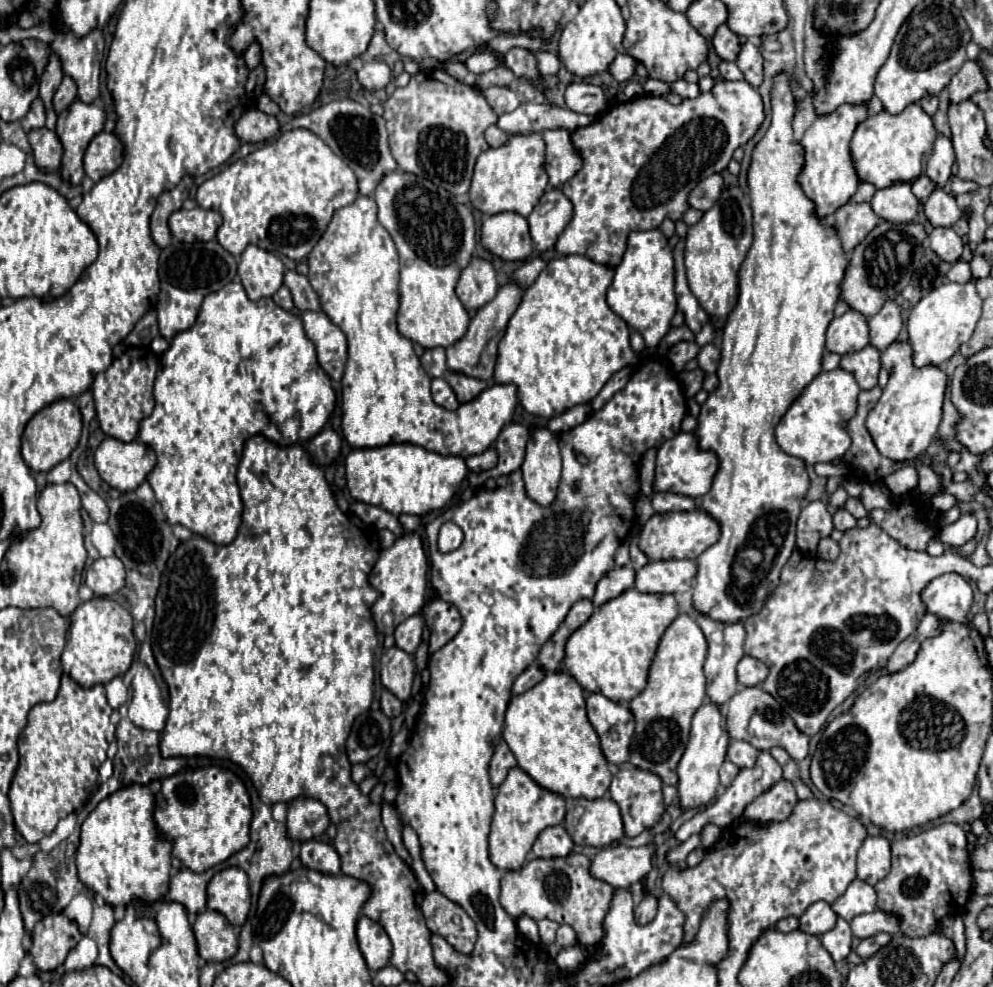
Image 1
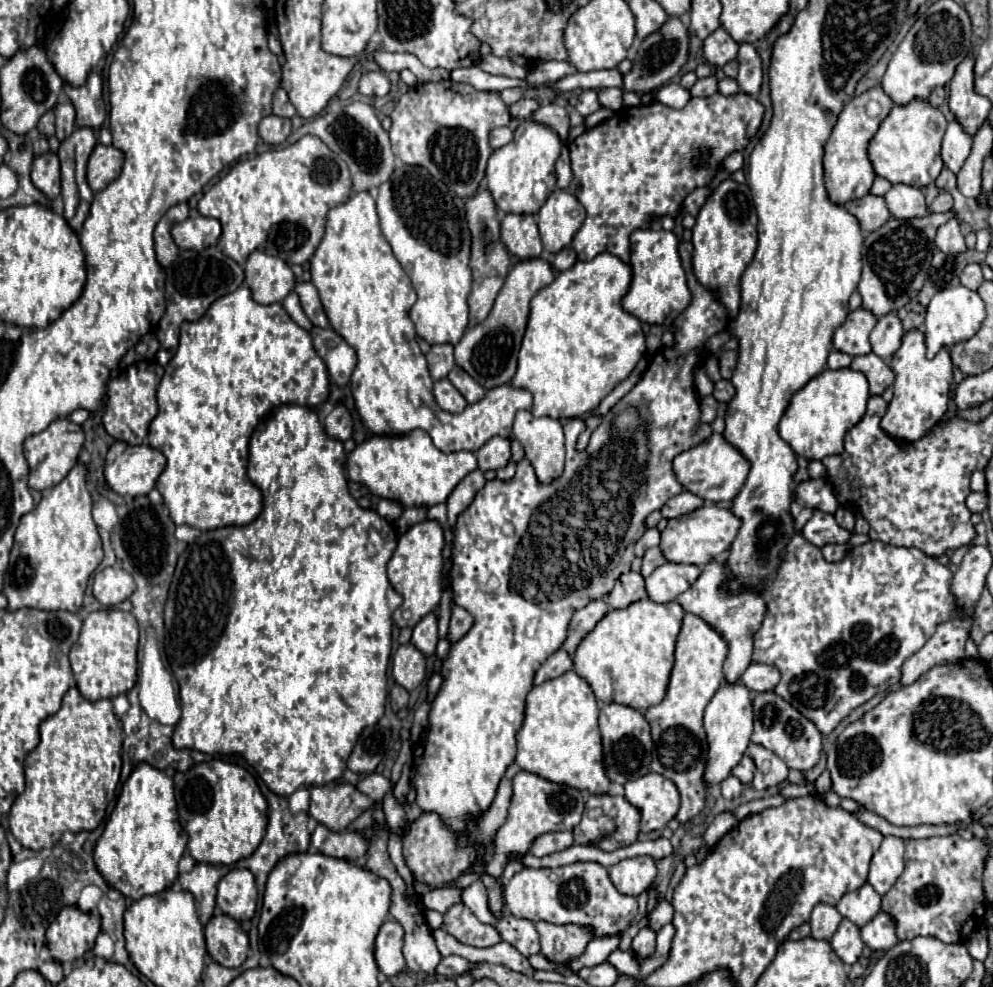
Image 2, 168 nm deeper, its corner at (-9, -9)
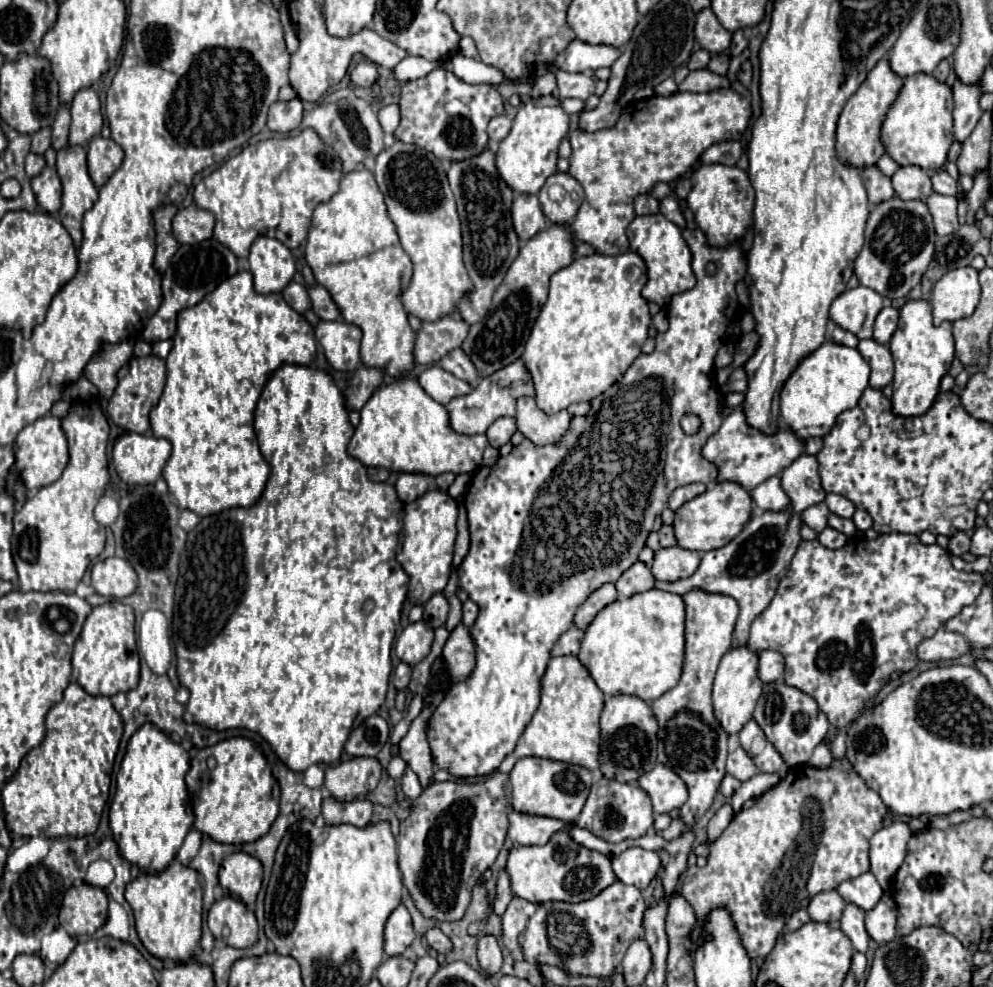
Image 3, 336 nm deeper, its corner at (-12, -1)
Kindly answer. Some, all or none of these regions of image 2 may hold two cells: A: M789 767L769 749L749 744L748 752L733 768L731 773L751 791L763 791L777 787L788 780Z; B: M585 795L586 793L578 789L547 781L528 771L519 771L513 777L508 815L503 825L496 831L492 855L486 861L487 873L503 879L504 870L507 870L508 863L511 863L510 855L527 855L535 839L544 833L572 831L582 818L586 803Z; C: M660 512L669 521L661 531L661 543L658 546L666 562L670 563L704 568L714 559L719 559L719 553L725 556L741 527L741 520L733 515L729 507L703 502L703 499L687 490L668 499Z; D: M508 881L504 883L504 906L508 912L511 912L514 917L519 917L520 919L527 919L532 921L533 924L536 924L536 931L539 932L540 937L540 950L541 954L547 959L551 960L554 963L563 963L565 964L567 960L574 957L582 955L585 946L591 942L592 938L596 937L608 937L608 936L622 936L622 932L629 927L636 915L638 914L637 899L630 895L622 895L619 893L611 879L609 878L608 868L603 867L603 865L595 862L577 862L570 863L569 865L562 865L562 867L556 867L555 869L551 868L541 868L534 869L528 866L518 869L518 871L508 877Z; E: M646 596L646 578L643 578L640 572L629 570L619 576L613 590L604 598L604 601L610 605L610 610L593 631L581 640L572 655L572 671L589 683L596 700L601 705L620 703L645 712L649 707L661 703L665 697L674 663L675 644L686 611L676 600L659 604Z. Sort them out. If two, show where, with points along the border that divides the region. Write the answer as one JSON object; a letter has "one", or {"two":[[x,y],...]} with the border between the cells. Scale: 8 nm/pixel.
{"A":{"two":[[748,752],[755,766],[755,772],[749,787]]},"B":"one","C":{"two":[[704,502],[695,510],[669,520]]},"D":{"two":[[536,924],[540,920],[554,924],[577,924],[587,927],[592,937]]},"E":{"two":[[645,598],[639,598],[623,608],[610,608]]}}

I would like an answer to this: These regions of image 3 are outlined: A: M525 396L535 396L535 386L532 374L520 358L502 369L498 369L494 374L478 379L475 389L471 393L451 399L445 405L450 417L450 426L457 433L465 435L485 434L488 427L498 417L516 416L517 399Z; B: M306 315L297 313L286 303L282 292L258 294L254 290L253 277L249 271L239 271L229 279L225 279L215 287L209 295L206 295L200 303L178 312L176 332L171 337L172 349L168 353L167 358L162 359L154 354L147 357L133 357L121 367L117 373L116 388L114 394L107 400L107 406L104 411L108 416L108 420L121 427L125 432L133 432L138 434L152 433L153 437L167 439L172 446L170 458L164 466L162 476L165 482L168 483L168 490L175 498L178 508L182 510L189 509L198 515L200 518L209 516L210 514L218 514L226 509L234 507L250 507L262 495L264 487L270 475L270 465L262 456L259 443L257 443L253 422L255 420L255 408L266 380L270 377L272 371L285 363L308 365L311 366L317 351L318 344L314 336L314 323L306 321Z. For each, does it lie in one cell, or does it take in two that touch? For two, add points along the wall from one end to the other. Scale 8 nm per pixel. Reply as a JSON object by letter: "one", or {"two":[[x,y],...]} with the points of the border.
{"A":"one","B":{"two":[[165,359],[165,383],[157,403],[149,411],[150,432]]}}

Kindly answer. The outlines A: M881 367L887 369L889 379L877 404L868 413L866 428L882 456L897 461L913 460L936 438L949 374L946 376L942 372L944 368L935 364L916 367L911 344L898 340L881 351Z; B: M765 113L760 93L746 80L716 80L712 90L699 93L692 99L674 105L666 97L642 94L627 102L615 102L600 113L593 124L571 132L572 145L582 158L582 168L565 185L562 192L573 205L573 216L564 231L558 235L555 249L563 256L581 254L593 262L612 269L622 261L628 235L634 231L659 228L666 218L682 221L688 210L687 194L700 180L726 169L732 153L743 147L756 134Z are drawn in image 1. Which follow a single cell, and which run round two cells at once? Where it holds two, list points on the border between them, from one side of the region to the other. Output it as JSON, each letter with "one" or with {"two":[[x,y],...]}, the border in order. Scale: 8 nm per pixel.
{"A":"one","B":"one"}

